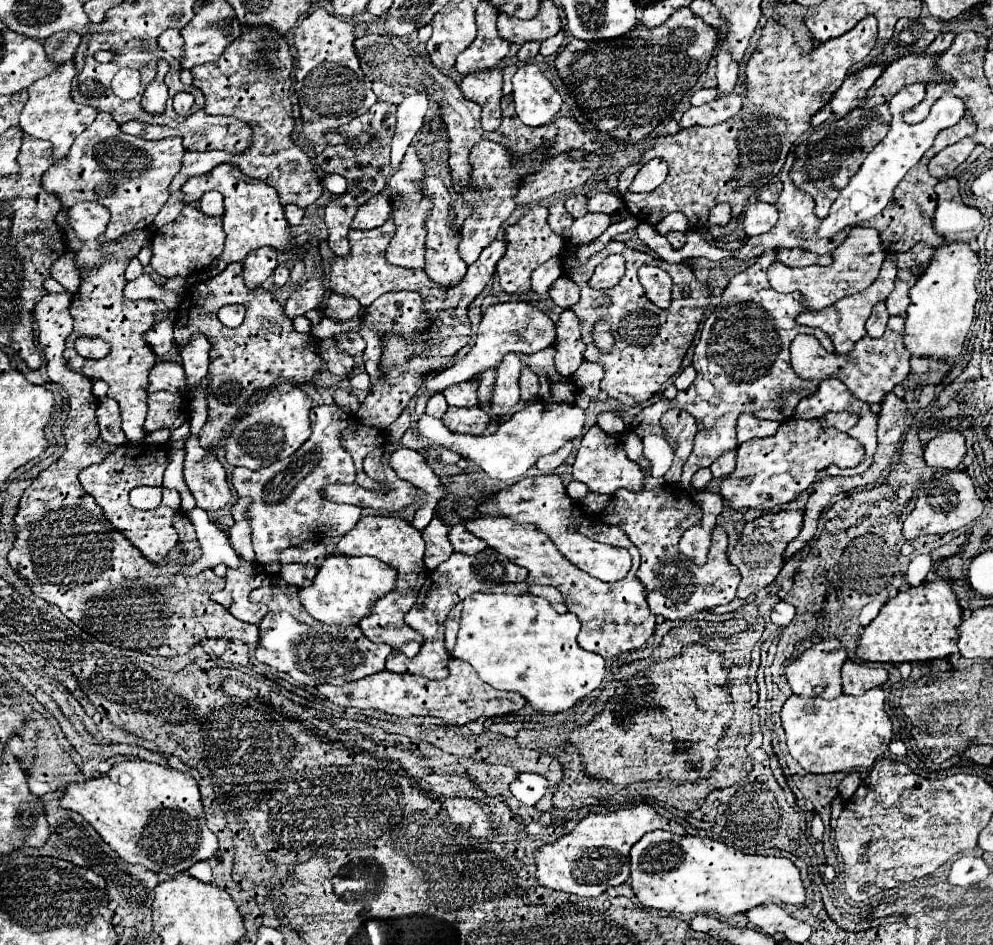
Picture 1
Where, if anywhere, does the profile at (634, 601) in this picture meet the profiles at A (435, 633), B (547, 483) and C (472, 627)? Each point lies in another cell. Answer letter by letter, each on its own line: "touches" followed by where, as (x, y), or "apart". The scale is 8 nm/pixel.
A: touches (510, 560)
B: touches (558, 548)
C: touches (578, 634)

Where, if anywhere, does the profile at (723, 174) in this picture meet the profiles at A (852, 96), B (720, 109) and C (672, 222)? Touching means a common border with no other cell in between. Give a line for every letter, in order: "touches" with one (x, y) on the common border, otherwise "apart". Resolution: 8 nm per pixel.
A: touches (840, 86)
B: touches (721, 121)
C: touches (674, 212)

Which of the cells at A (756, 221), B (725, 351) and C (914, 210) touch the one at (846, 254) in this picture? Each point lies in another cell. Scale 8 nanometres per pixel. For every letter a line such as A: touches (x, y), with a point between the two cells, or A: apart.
A: apart
B: touches (782, 292)
C: touches (880, 239)

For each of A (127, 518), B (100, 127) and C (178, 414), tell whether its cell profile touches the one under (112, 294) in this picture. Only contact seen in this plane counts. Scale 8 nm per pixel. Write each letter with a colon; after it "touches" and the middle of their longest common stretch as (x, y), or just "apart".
A: touches (134, 445)
B: touches (113, 240)
C: touches (146, 414)

